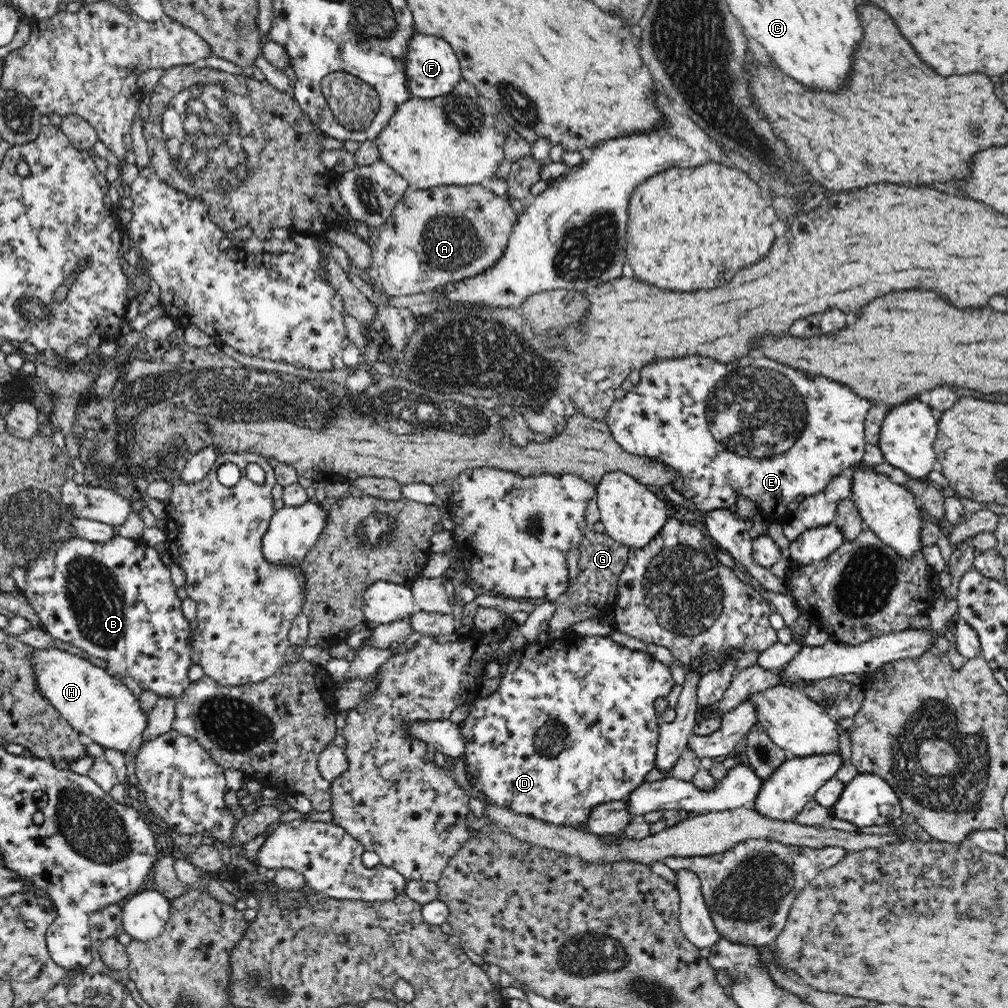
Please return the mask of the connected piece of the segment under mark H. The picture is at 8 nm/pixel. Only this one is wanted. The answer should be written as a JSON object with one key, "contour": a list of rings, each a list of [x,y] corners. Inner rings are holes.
{"contour":[[[36,649],[33,652],[36,681],[42,695],[51,705],[78,731],[87,741],[98,743],[106,749],[120,751],[126,757],[132,755],[135,746],[141,741],[144,729],[148,726],[147,713],[134,696],[132,690],[122,680],[116,680],[108,670],[92,664],[80,655],[72,654],[64,649]]]}

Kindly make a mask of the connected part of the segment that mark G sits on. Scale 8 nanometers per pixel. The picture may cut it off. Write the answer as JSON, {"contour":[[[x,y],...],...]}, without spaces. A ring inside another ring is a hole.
{"contour":[[[592,529],[584,535],[579,549],[580,574],[578,574],[576,582],[570,584],[564,594],[555,598],[556,613],[547,624],[548,633],[556,630],[570,630],[578,622],[594,619],[596,616],[606,613],[605,606],[615,602],[617,581],[626,567],[628,556],[632,550],[630,547],[615,542],[605,531],[596,533]]]}

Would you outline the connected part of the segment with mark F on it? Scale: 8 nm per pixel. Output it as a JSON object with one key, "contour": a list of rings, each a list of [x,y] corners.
{"contour":[[[415,31],[410,41],[406,42],[406,56],[404,56],[407,88],[411,97],[422,99],[437,98],[448,95],[461,80],[461,67],[458,57],[450,43],[443,38],[422,34]]]}

